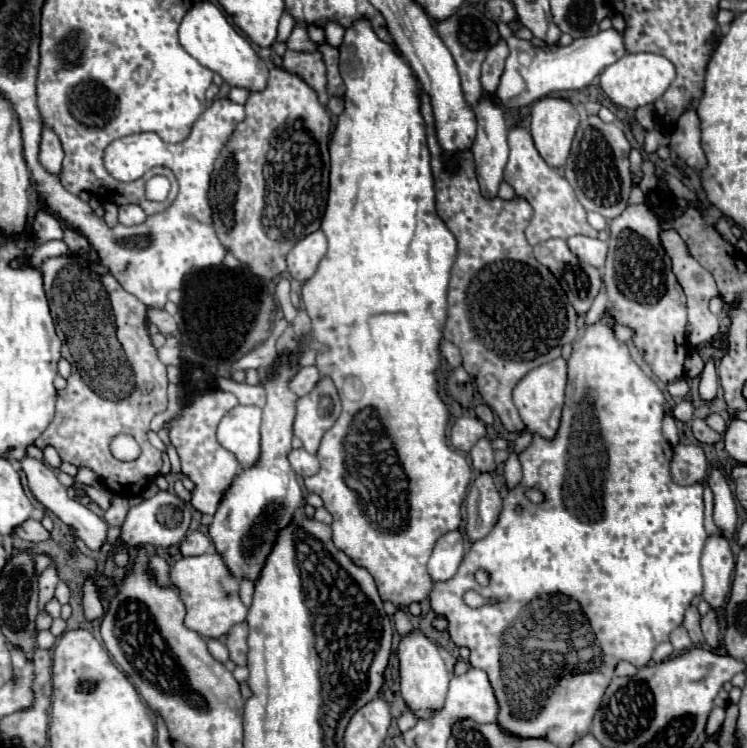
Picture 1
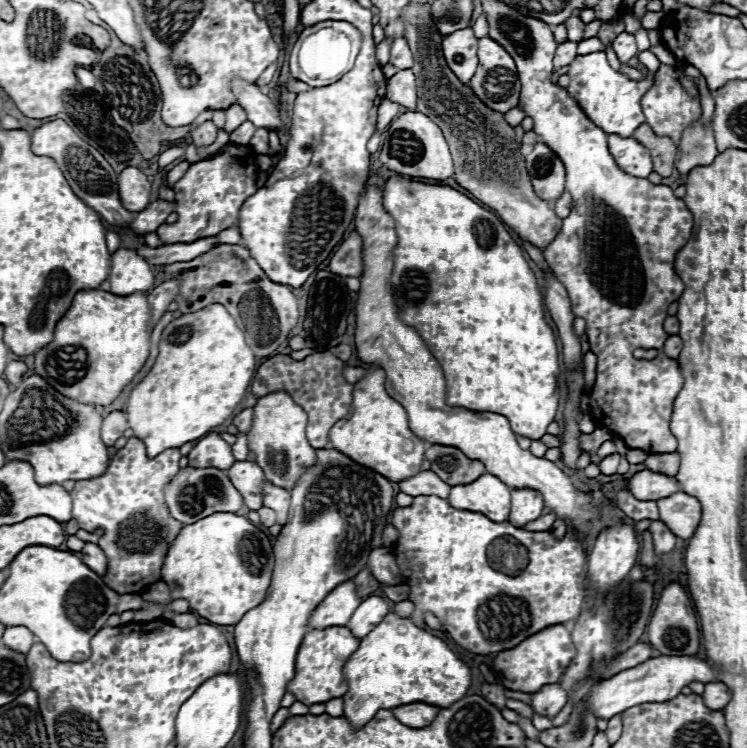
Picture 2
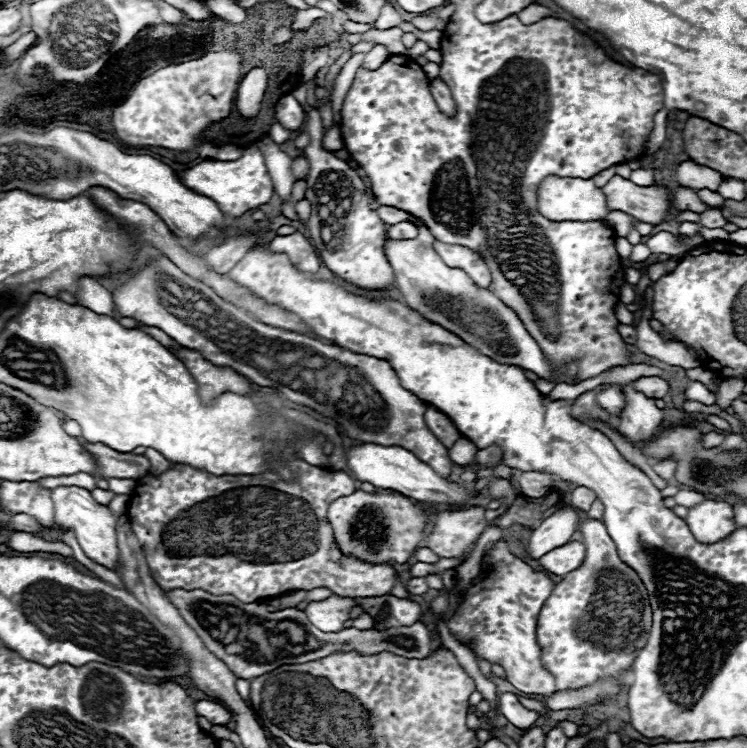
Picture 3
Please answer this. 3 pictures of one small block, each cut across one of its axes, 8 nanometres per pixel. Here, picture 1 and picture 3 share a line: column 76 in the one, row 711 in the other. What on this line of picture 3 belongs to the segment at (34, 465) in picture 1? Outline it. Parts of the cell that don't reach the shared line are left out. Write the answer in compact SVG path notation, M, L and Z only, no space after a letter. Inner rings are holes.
M512 692L500 694L500 712L508 718L510 724L514 724L516 728L522 728L522 730L534 726L536 720L540 718L538 712L526 710L526 708L518 702L518 696L512 694Z

